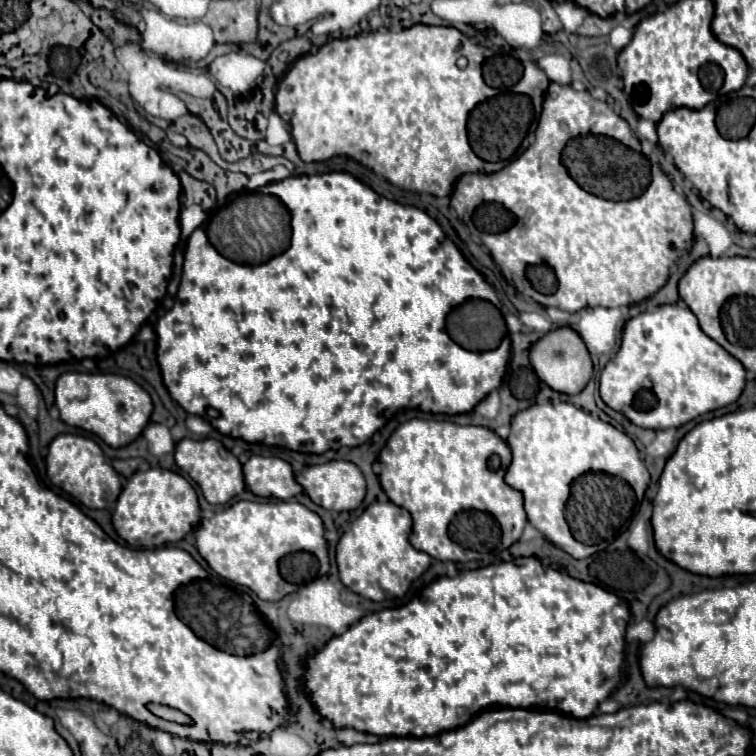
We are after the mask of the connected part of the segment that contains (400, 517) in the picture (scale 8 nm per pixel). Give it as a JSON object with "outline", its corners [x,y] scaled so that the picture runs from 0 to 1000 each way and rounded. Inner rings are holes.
{"outline":[[[495,663],[481,679],[452,705],[444,721],[444,747],[450,769],[468,784],[487,790],[492,795],[505,795],[513,790],[532,790],[542,771],[556,763],[566,747],[569,737],[542,721],[540,708],[545,700],[545,684],[534,671],[519,663]]]}

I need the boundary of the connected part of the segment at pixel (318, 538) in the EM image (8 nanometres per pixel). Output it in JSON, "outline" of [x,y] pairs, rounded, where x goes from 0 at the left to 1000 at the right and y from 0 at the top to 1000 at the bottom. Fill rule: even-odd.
{"outline":[[[312,663],[304,671],[288,676],[280,687],[267,687],[257,697],[257,710],[262,731],[291,763],[333,779],[344,792],[352,795],[368,795],[381,784],[386,784],[392,776],[384,771],[407,771],[418,766],[421,741],[422,754],[437,753],[426,687],[407,671],[397,668],[394,663],[365,663],[365,665]],[[368,739],[370,739],[370,758],[368,758]],[[370,761],[384,771],[373,771]]]}

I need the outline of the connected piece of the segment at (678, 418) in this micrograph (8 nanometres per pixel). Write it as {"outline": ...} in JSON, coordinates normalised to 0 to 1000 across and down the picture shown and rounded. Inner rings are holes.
{"outline":[[[892,401],[870,403],[865,411],[847,414],[825,427],[820,462],[802,480],[794,496],[794,525],[807,541],[823,546],[844,565],[884,567],[899,565],[929,546],[971,533],[979,525],[984,509],[987,491],[981,480],[926,435],[921,417],[907,403]]]}

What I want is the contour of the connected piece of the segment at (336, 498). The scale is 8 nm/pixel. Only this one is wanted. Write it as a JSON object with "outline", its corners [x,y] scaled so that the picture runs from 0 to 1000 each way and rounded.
{"outline":[[[434,610],[426,615],[405,618],[399,626],[392,628],[392,636],[402,644],[402,652],[423,671],[434,676],[466,676],[471,673],[484,652],[484,639],[479,623],[463,610]]]}

